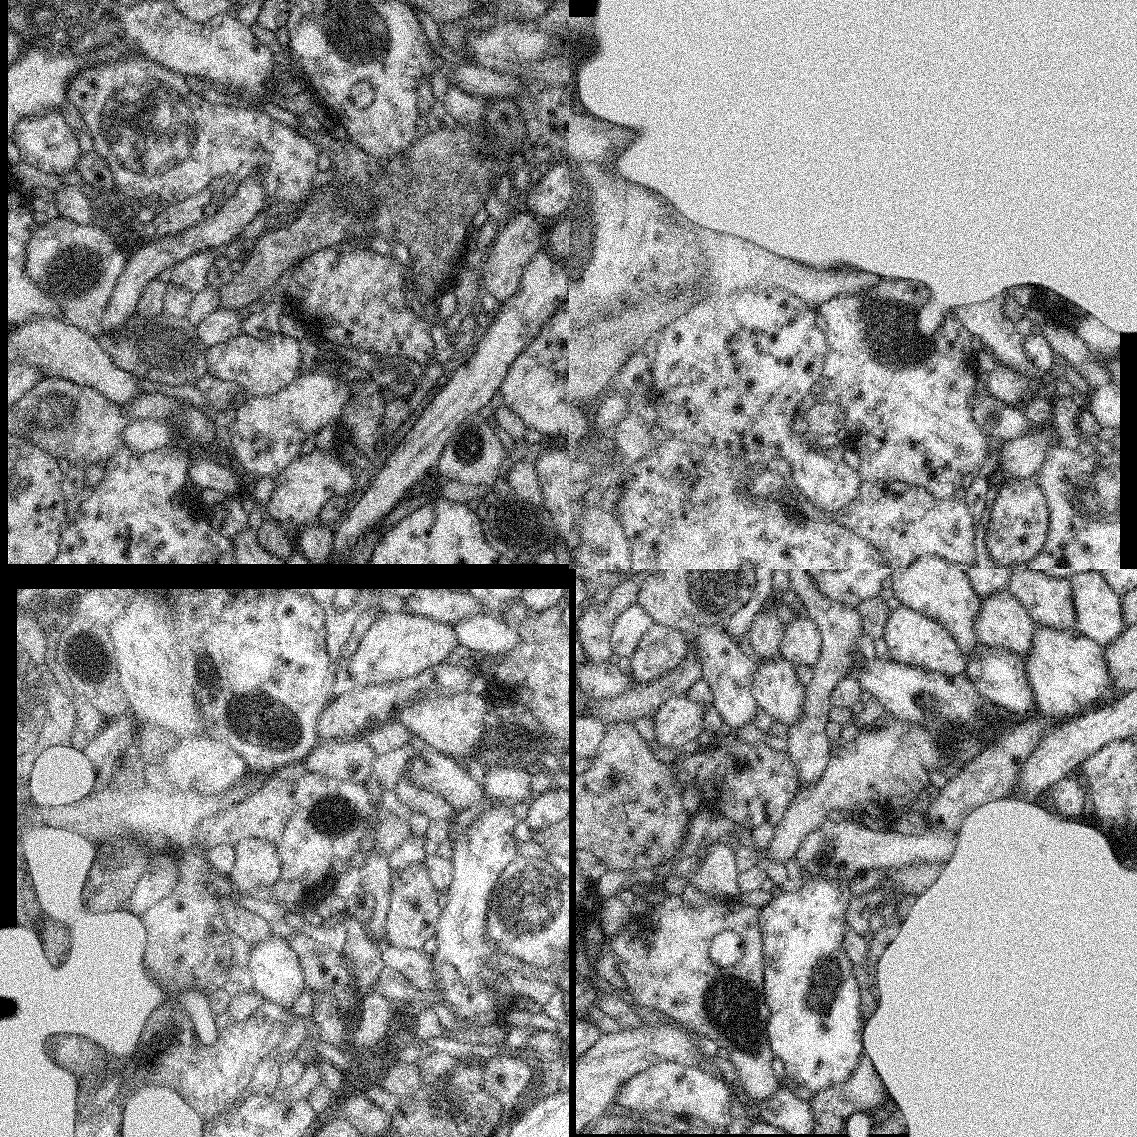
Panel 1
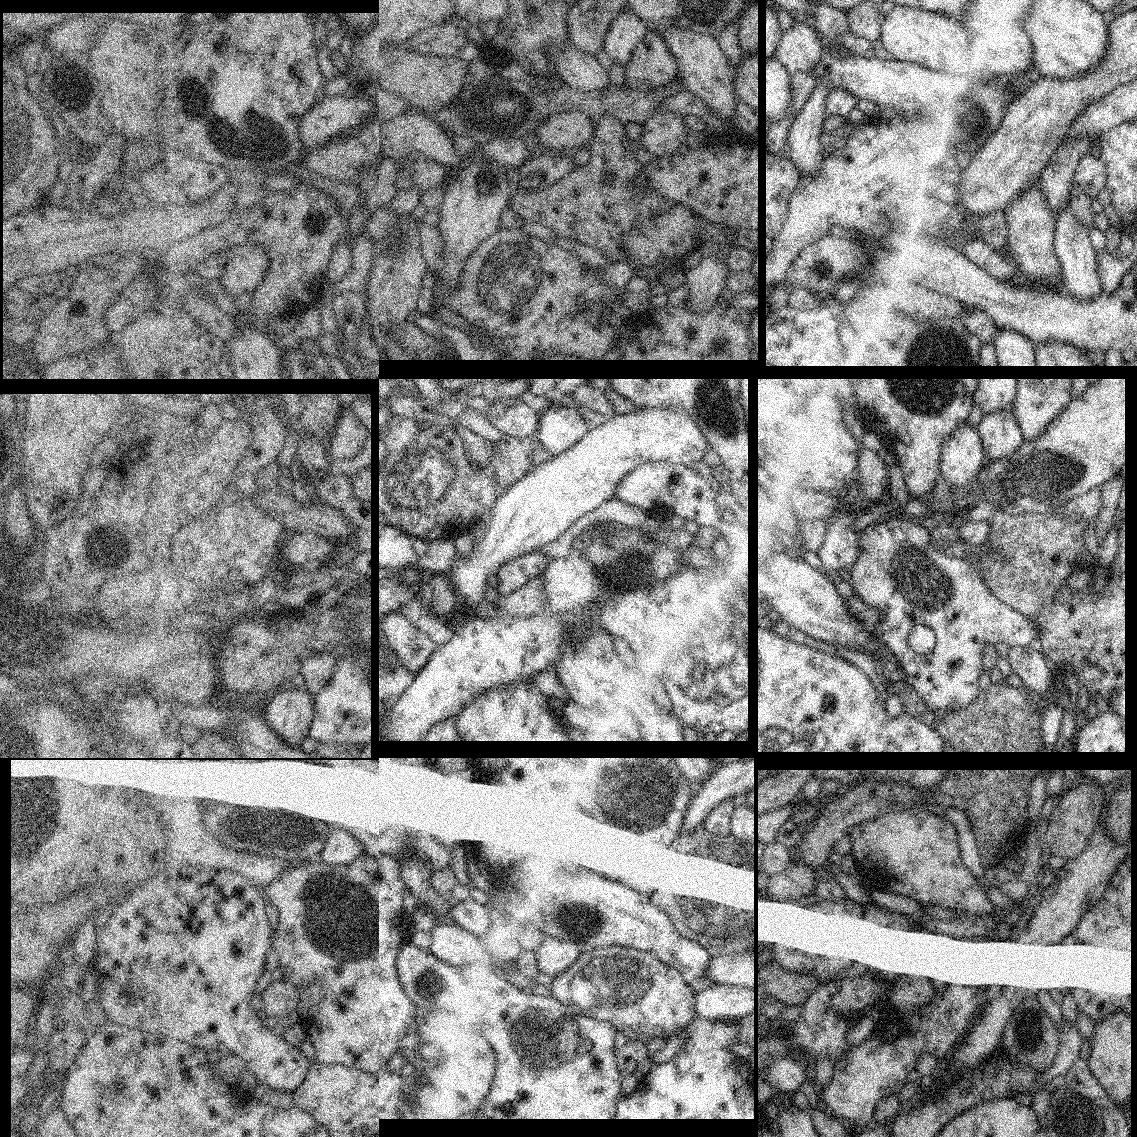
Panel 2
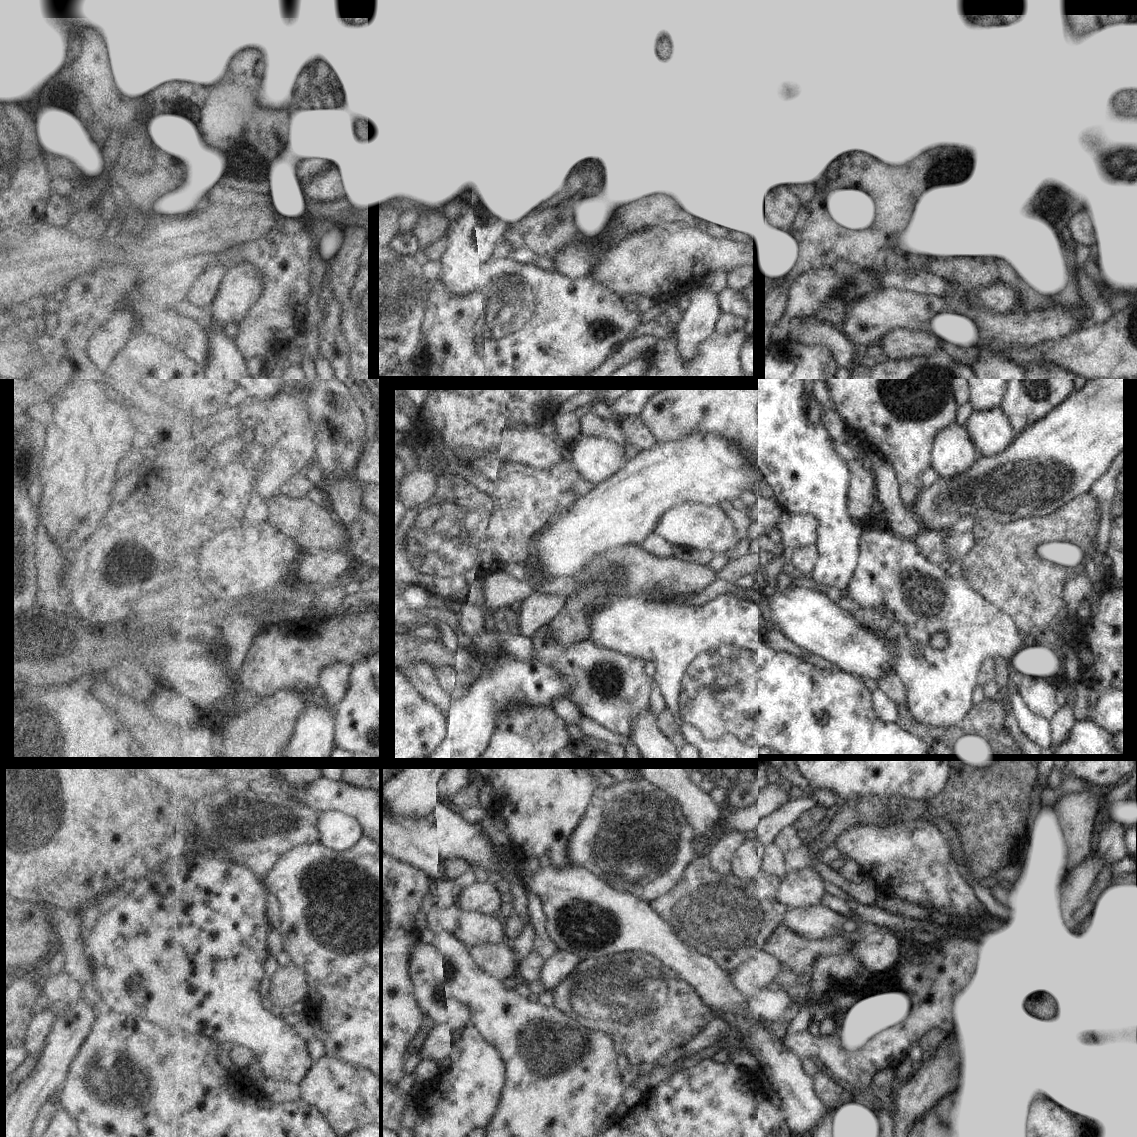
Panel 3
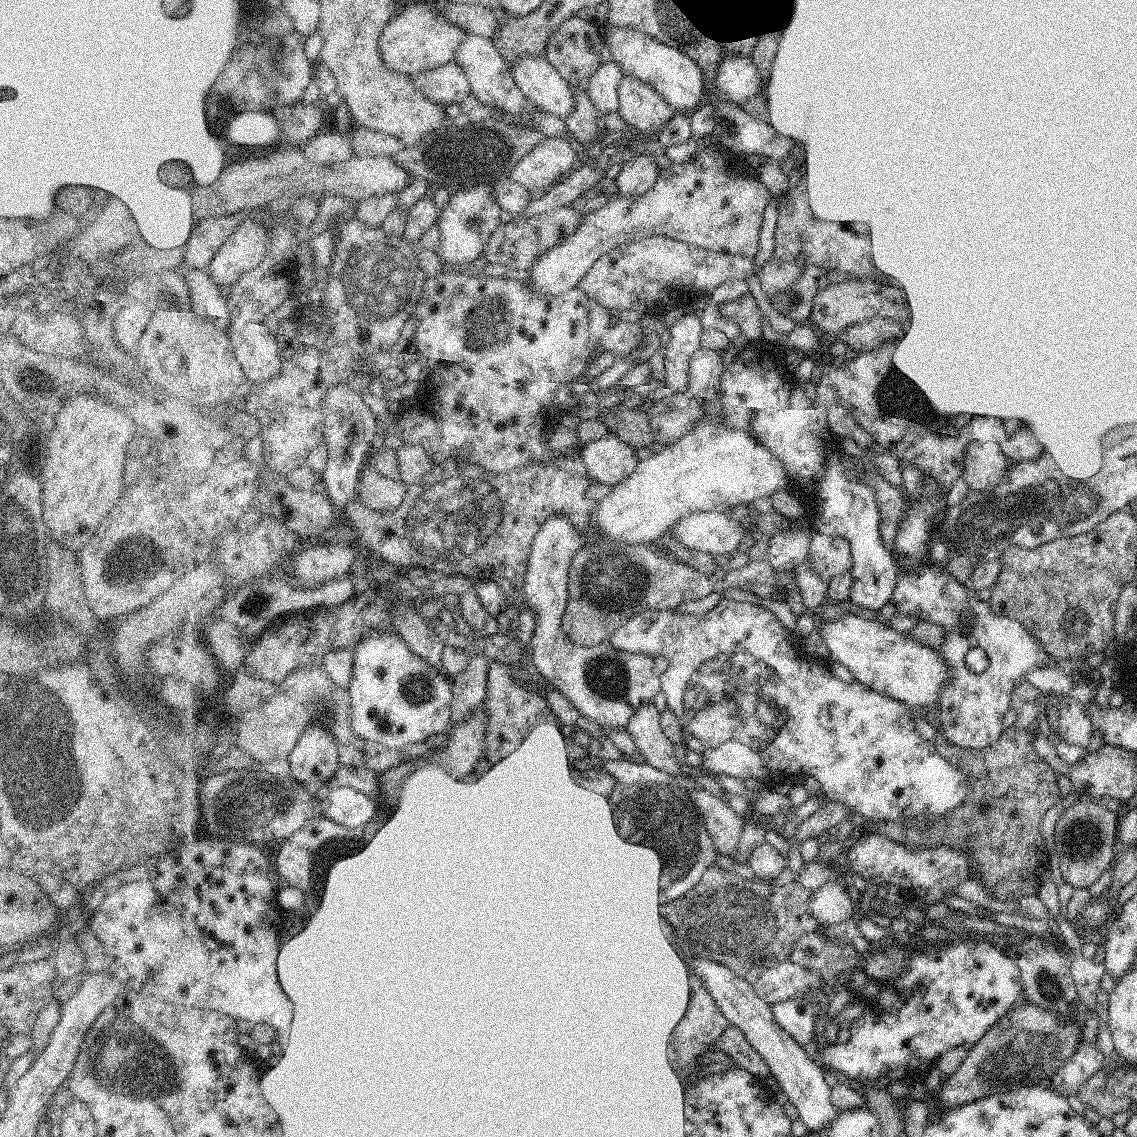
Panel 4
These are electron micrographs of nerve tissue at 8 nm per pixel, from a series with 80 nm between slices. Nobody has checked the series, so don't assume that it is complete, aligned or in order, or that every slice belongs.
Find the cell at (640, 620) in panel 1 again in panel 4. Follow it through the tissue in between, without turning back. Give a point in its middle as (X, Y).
(605, 86)

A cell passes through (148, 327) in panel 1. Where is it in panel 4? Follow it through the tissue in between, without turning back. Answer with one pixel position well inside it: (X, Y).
(752, 927)

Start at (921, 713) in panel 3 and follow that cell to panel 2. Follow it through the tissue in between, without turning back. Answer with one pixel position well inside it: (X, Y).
(903, 573)

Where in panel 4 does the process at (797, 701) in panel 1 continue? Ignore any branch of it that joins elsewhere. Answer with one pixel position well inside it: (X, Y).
(740, 79)

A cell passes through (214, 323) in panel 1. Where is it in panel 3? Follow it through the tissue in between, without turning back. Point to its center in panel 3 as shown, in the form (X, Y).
(806, 888)

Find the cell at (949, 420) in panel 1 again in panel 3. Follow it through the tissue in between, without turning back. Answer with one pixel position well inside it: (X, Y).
(350, 918)

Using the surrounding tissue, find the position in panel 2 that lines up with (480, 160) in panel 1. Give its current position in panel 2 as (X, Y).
(1036, 706)

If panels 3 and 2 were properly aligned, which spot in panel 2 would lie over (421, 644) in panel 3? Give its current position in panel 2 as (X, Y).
(395, 585)

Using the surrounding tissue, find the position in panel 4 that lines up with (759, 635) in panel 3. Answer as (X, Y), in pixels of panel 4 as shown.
(792, 655)

